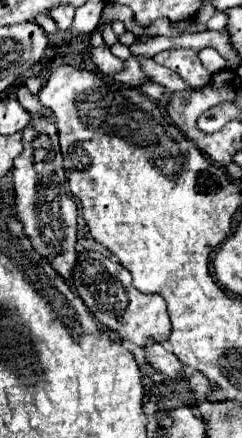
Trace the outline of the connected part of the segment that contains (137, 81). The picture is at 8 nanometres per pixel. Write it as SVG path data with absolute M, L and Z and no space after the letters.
M131 56L131 58L125 62L125 66L123 66L121 72L111 74L111 78L113 78L115 82L127 84L127 86L131 86L131 88L141 88L145 82L151 80L151 78L147 78L145 72L139 68L139 60L137 60L135 56Z

